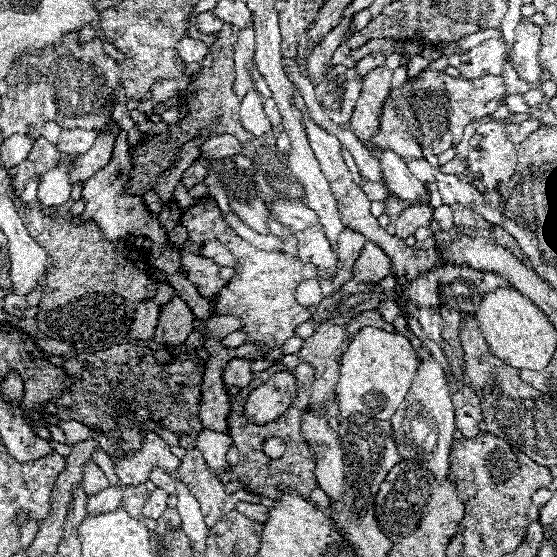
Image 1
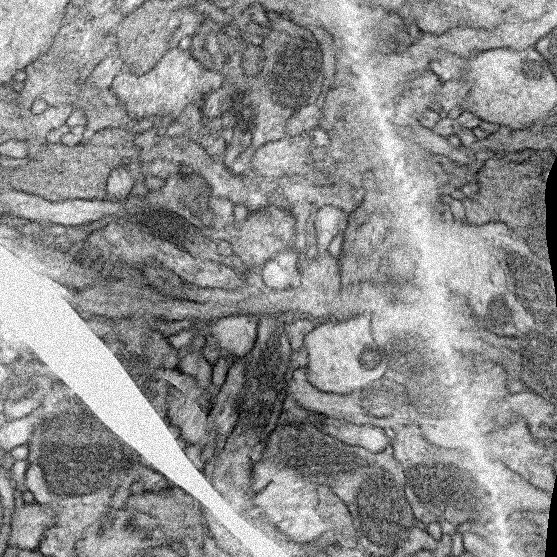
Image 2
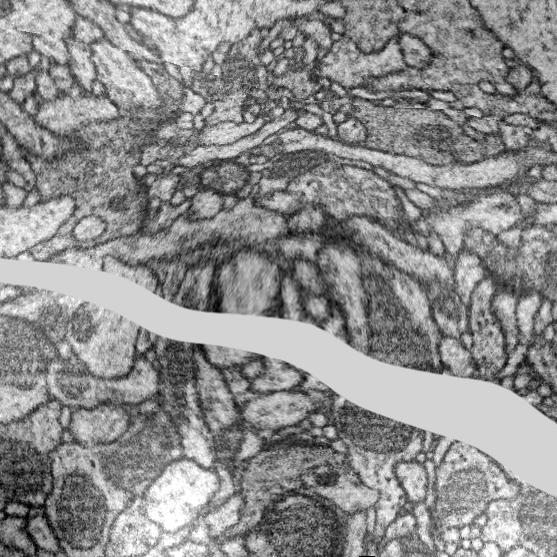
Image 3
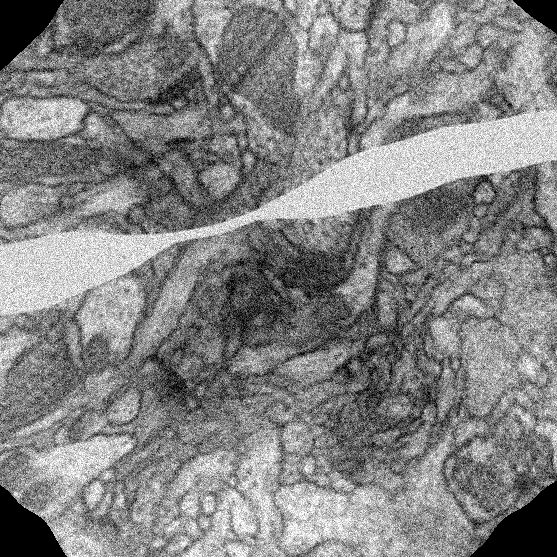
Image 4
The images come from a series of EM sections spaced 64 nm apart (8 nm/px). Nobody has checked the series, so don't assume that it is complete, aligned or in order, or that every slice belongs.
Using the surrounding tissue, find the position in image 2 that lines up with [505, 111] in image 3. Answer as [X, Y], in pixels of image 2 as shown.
[25, 130]

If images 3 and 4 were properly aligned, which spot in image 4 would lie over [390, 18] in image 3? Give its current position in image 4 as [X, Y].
[498, 330]

